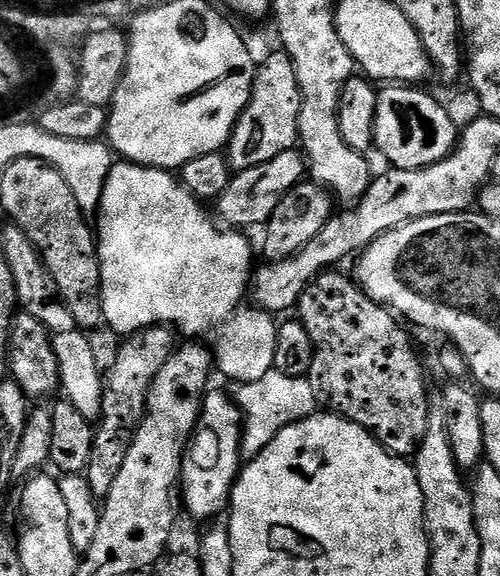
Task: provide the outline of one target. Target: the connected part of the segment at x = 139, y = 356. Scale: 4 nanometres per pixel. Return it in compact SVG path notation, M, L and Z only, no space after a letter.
M157 326L143 328L123 341L124 345L116 352L112 365L107 365L104 377L104 393L102 394L102 410L95 425L93 450L86 475L90 482L90 490L94 490L97 498L110 494L110 486L114 486L114 478L126 458L126 450L132 445L138 426L144 421L148 410L148 391L162 366L172 357L178 347L178 336L171 327Z

